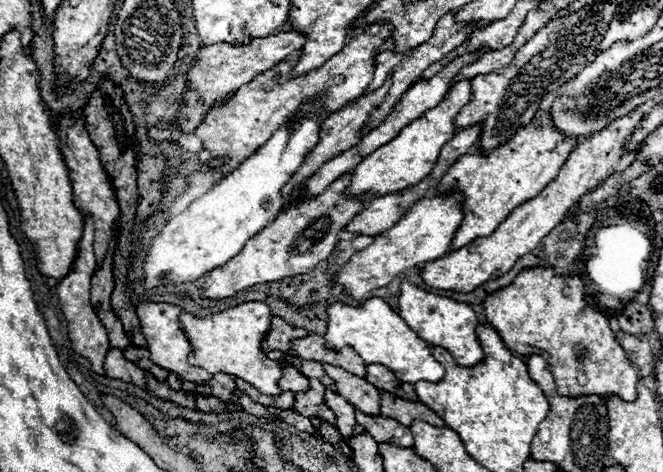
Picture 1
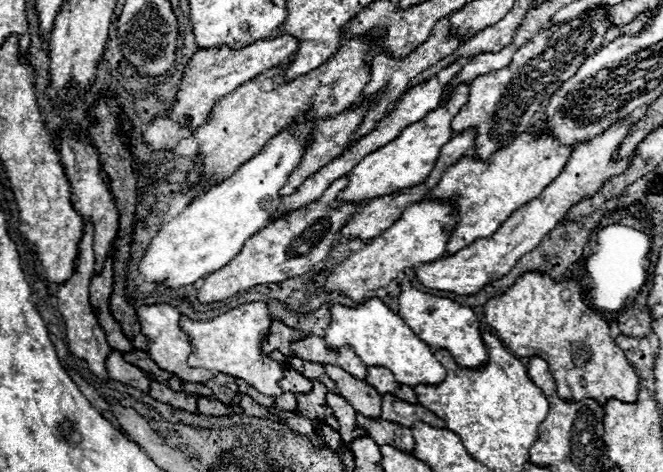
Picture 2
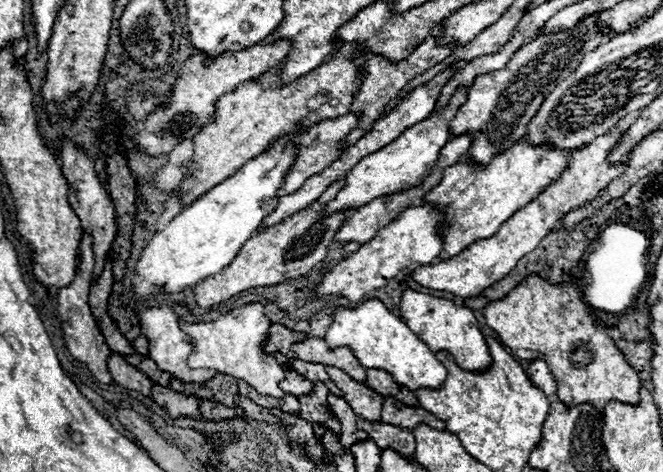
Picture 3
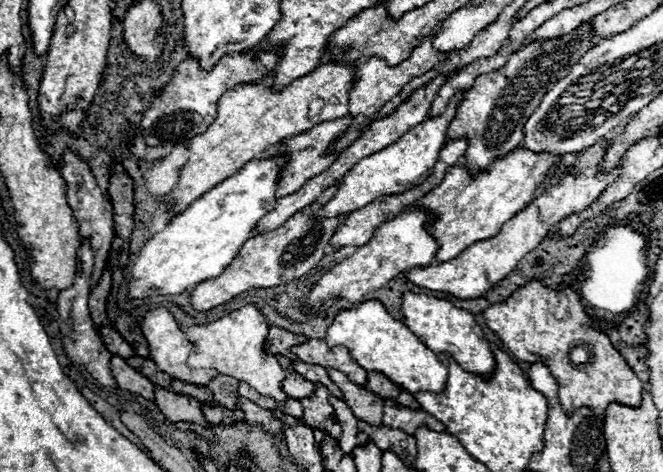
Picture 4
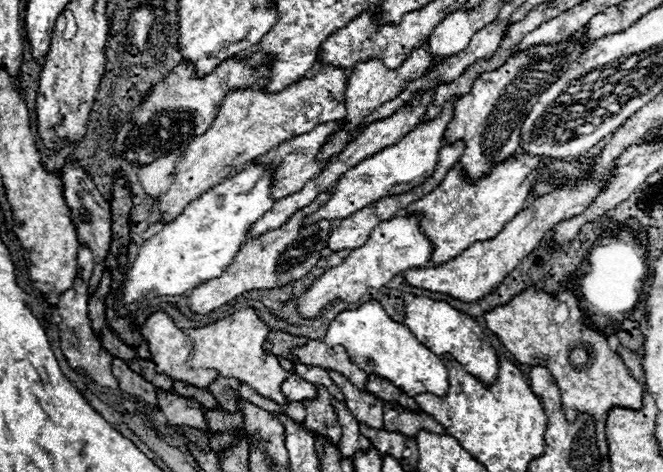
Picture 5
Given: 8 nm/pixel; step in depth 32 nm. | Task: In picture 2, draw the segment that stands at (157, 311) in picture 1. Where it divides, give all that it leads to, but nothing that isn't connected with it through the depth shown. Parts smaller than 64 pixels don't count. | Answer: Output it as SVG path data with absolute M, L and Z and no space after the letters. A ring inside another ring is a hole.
M158 304L158 306L142 306L142 308L138 308L138 320L140 320L140 326L142 326L142 334L148 338L148 354L150 354L150 358L160 368L176 374L182 380L188 380L188 382L206 382L214 374L208 372L208 370L202 370L202 368L190 368L188 366L186 360L188 360L188 354L190 354L192 346L190 346L188 336L180 330L178 318L180 318L178 308L174 308L170 304Z

